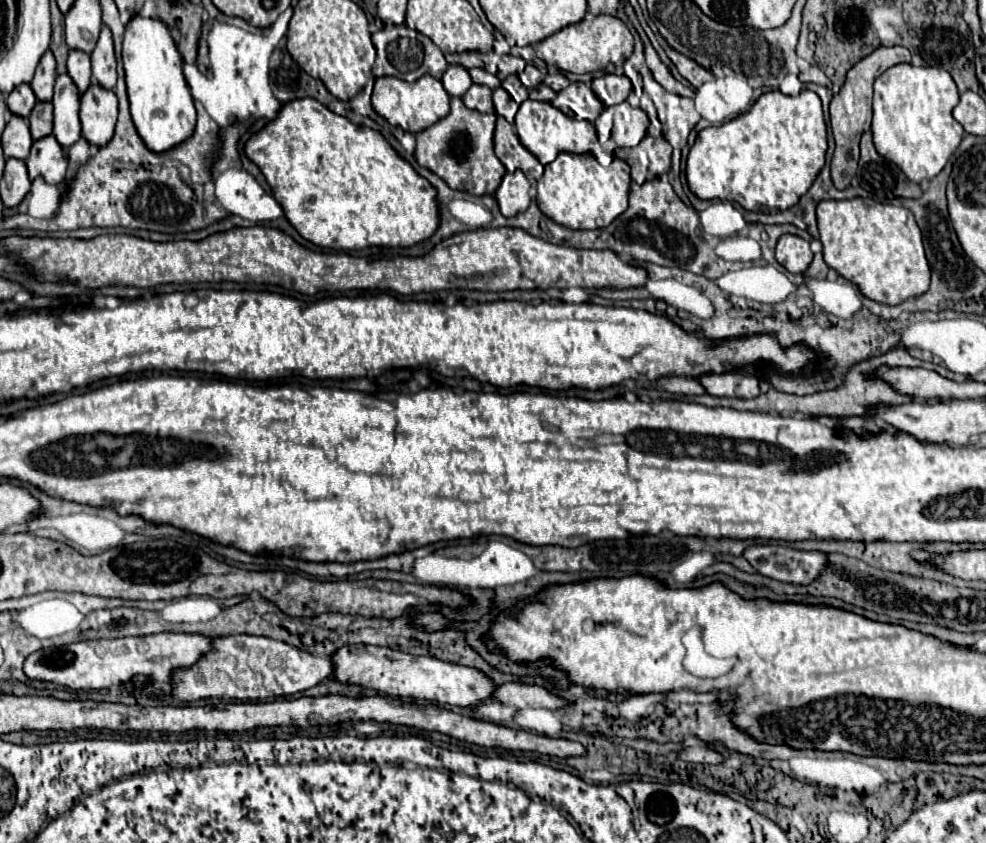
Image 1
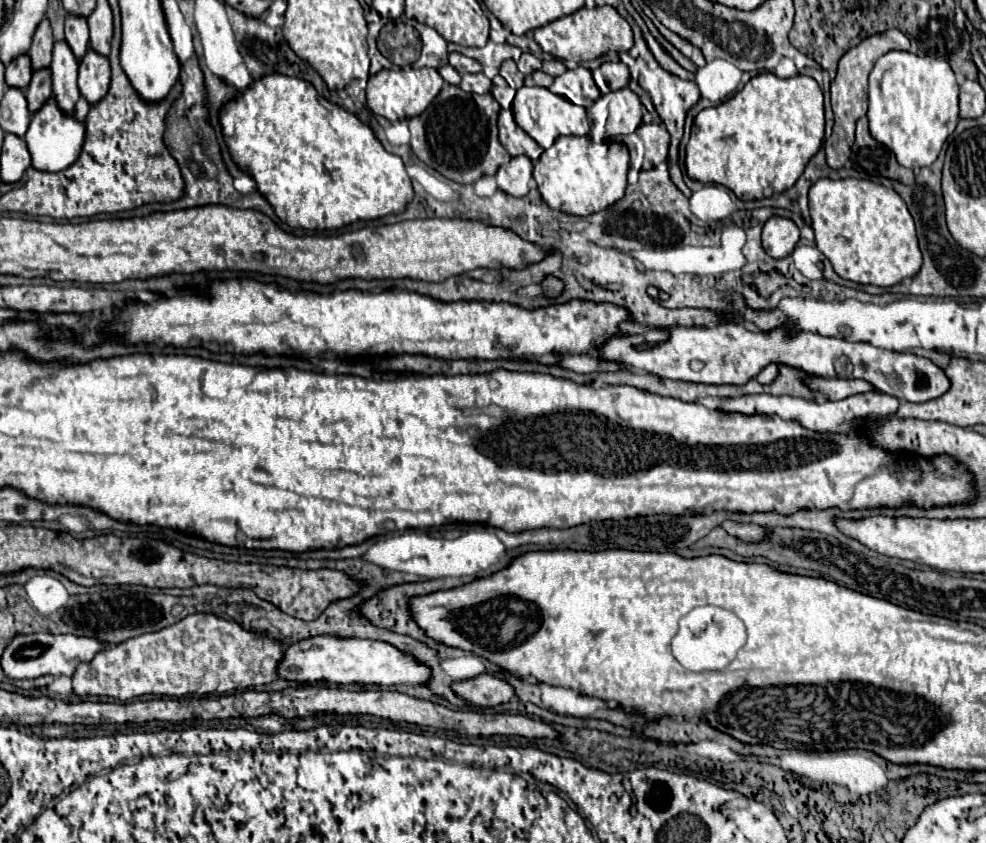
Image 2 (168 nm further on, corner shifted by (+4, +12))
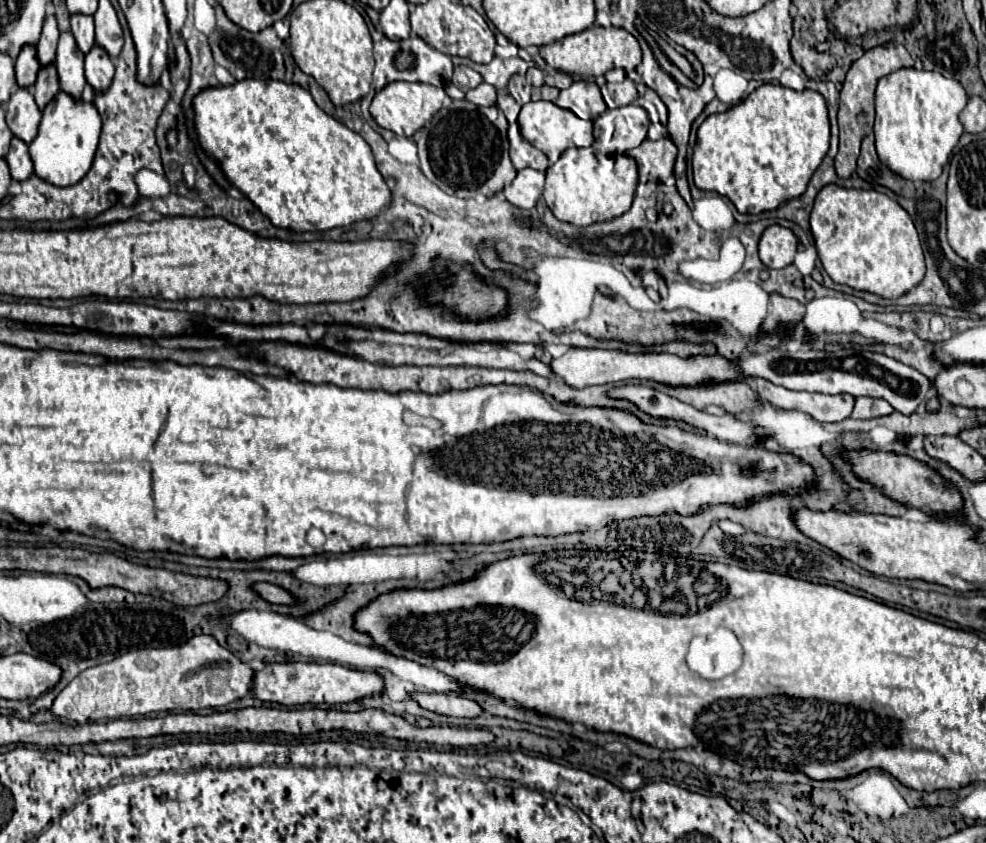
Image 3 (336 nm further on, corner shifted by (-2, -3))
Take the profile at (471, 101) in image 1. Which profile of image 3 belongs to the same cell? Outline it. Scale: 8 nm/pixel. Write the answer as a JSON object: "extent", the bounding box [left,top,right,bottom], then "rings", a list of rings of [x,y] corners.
{"extent":[467,83,495,107],"rings":[[[481,83],[475,89],[467,91],[467,101],[479,105],[479,107],[491,107],[495,105],[495,87],[491,87],[489,83]]]}

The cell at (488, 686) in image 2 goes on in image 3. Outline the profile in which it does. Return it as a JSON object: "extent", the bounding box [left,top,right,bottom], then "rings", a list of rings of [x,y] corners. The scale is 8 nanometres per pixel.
{"extent":[411,693,485,717],"rings":[[[415,693],[411,697],[421,707],[449,717],[479,717],[485,713],[477,701],[455,693]]]}

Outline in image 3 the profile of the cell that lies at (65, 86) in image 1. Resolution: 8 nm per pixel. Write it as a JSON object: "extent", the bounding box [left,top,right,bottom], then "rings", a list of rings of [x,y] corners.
{"extent":[55,33,87,101],"rings":[[[61,33],[55,67],[59,73],[61,91],[79,101],[87,81],[83,75],[83,53],[79,51],[71,33]]]}

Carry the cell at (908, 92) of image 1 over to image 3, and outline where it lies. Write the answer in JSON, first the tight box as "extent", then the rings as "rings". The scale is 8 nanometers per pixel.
{"extent":[873,69,967,181],"rings":[[[899,69],[881,77],[874,99],[877,117],[873,126],[879,159],[903,179],[935,181],[963,133],[959,113],[965,105],[967,93],[961,83],[941,73]]]}

